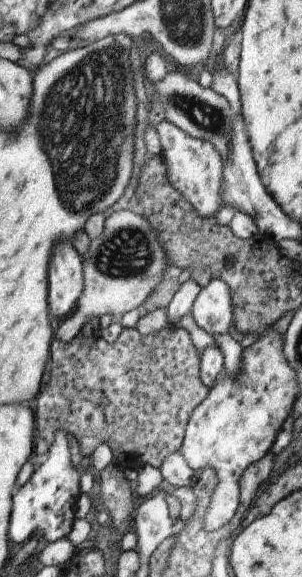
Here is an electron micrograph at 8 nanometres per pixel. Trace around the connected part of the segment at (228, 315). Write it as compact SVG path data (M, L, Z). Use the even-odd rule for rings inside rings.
M216 277L202 286L195 298L192 315L195 323L209 335L228 333L233 329L231 290L225 280Z

